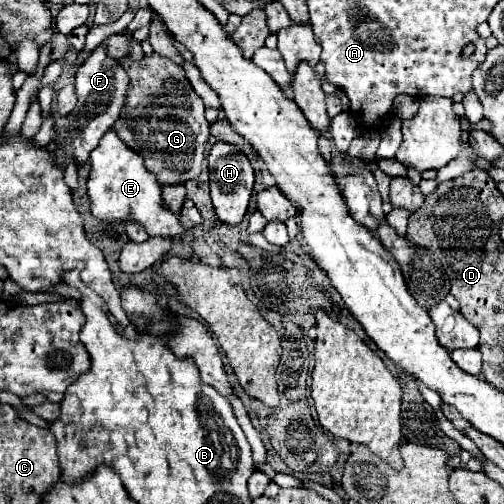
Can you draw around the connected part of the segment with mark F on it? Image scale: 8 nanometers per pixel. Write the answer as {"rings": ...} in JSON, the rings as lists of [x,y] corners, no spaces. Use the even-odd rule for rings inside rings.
{"rings":[[[101,45],[79,67],[75,77],[77,77],[77,81],[75,81],[75,93],[77,93],[75,109],[71,111],[71,115],[55,117],[55,121],[53,121],[55,137],[51,143],[55,145],[55,149],[59,147],[63,151],[63,155],[55,155],[55,163],[59,163],[59,167],[65,167],[69,163],[85,165],[89,161],[89,153],[97,147],[99,139],[111,129],[115,119],[119,119],[123,101],[127,95],[127,87],[129,87],[127,73],[123,71],[123,67],[117,65],[115,59],[111,59],[105,53],[105,49]]]}

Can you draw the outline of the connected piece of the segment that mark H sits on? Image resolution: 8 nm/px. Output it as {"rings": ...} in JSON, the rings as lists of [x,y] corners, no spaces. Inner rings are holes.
{"rings":[[[221,141],[211,147],[211,153],[209,153],[207,161],[209,161],[209,185],[211,185],[213,209],[215,209],[221,223],[239,225],[243,221],[245,213],[247,213],[249,197],[251,197],[253,183],[255,183],[251,163],[243,153],[239,153],[239,149],[235,145],[221,143]]]}

